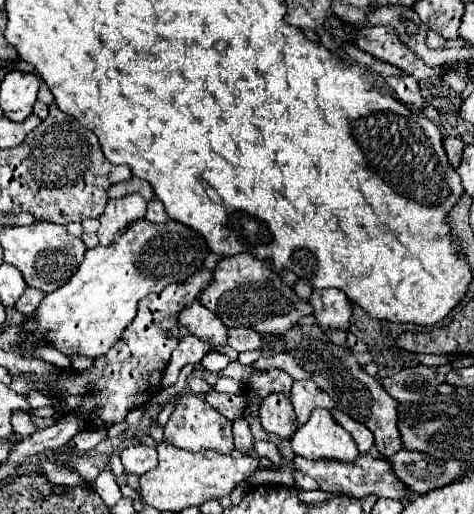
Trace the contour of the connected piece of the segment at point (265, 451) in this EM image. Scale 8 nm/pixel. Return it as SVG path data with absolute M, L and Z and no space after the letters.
M256 442L254 448L256 448L256 454L258 454L258 456L266 456L266 458L274 464L274 470L282 468L284 460L282 460L282 454L280 454L280 450L276 448L276 444L272 444L272 442Z

